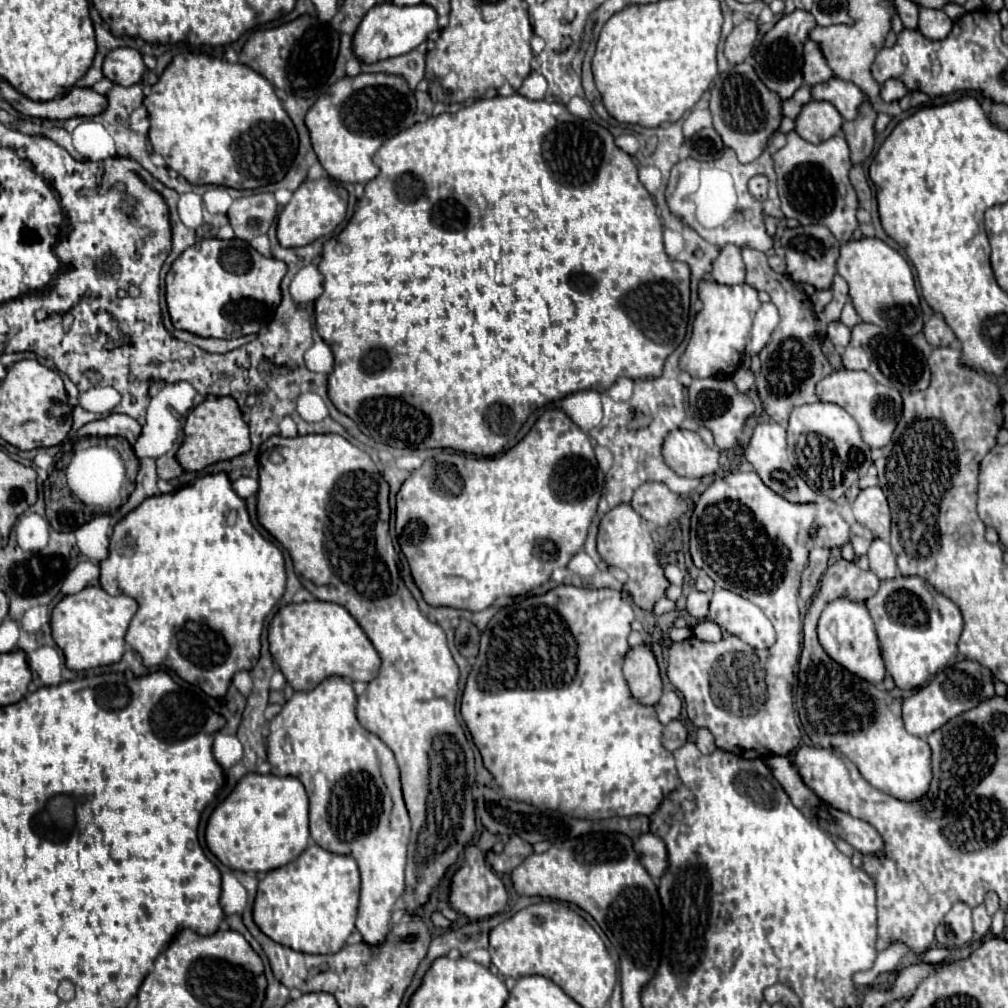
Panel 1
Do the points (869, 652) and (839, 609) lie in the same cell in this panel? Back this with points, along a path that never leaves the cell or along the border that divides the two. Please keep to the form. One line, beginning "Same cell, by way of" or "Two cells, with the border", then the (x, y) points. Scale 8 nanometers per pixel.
Same cell, by way of (854, 618)

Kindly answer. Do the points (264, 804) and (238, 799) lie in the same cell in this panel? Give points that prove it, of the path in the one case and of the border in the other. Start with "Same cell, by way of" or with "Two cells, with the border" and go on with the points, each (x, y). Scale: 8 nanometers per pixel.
Same cell, by way of (243, 795)

